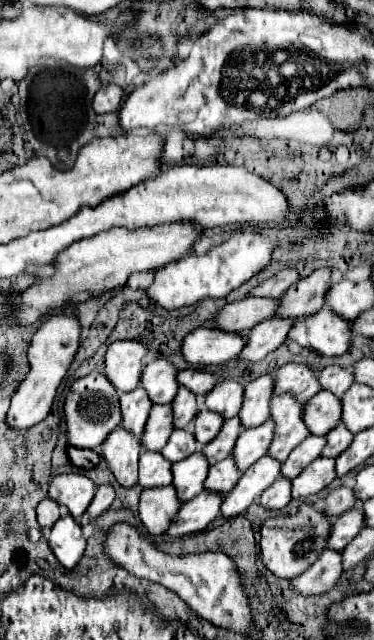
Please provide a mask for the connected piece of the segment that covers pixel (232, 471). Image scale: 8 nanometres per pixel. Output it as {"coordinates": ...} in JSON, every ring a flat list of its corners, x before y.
{"coordinates":[[227,456,227,460,221,460,219,464,209,468,205,488,227,494,239,482,239,476,241,476,241,472,239,472,239,468,235,468,235,458]]}

